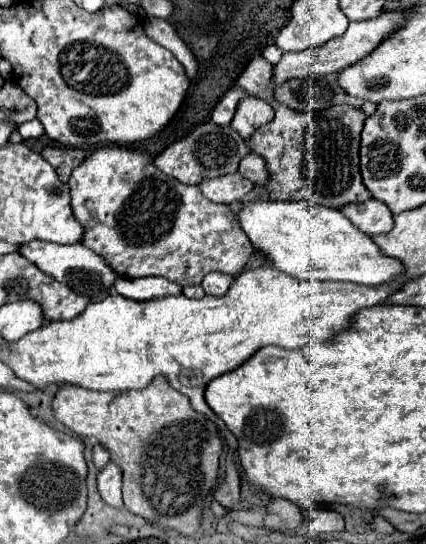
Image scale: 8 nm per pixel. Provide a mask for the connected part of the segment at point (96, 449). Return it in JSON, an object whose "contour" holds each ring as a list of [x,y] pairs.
{"contour":[[[95,444],[93,446],[93,462],[95,462],[95,466],[99,470],[109,462],[109,452],[105,448],[101,448],[101,444]]]}

